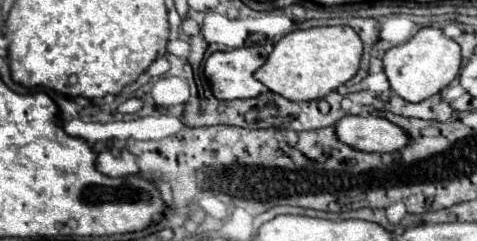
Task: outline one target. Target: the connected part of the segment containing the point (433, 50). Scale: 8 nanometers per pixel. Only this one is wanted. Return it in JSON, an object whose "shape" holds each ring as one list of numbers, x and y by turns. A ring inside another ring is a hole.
{"shape":[[420,28,416,36,406,44,394,46,384,54,384,72,388,76,388,82,392,90,406,102,422,102,424,98,438,94,458,76,460,66,460,46,454,40,446,38,438,28]]}

